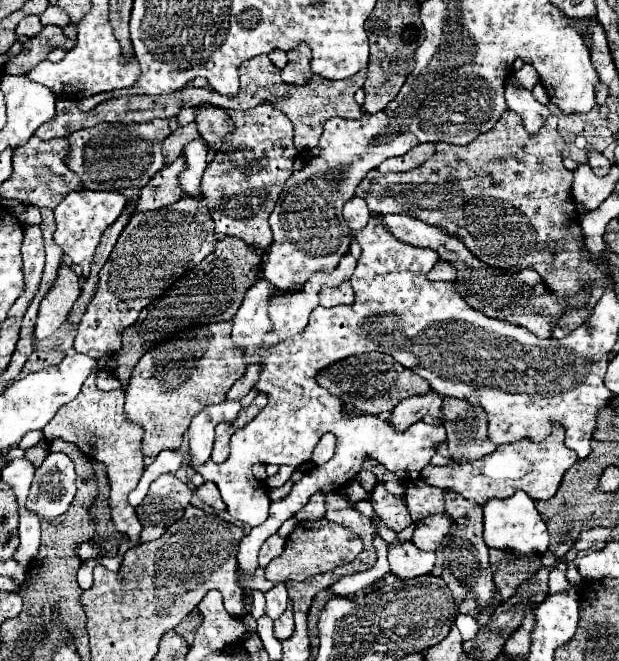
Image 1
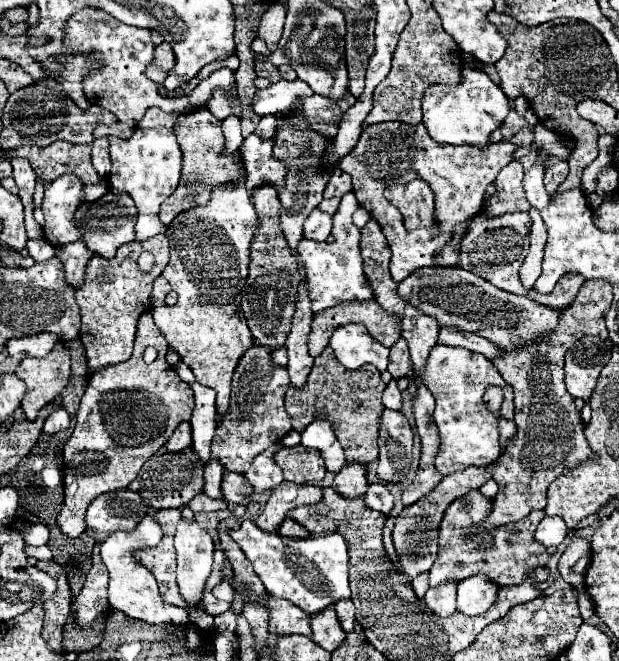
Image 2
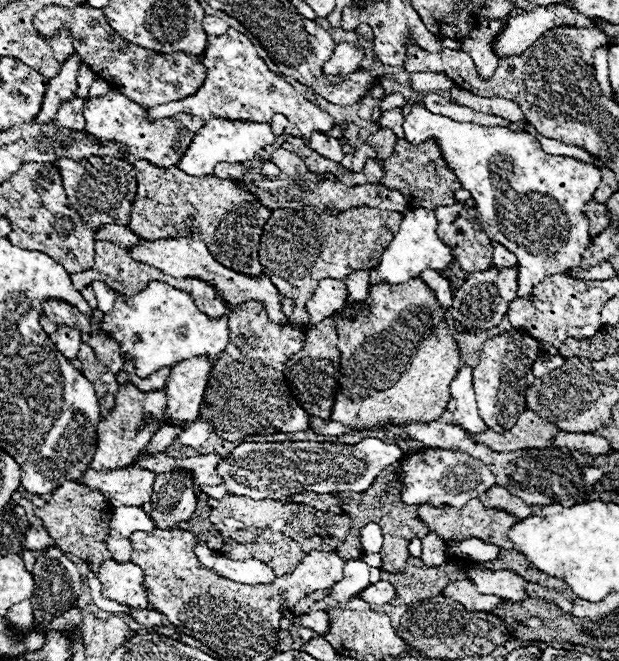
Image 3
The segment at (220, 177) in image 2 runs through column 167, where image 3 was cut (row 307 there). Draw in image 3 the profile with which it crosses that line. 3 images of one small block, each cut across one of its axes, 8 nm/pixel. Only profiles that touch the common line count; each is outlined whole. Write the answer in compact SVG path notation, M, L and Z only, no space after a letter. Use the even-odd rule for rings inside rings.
M184 278L184 280L176 280L176 288L186 290L188 294L192 294L196 306L208 314L210 318L222 316L226 312L226 304L222 300L222 296L218 294L218 290L204 282L204 280L196 280L196 278Z

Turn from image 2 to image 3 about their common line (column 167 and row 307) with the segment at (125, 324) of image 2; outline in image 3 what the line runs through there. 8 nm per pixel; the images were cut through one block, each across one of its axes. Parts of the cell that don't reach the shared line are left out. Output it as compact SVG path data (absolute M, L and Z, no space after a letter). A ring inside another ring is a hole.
M248 300L234 308L228 318L228 326L230 340L224 354L232 358L218 358L216 368L212 368L204 404L200 408L200 418L208 420L214 432L228 442L236 442L252 434L308 430L310 418L292 396L284 376L286 362L298 350L302 350L306 342L306 328L296 324L280 326L272 322L264 310L264 302L260 300Z

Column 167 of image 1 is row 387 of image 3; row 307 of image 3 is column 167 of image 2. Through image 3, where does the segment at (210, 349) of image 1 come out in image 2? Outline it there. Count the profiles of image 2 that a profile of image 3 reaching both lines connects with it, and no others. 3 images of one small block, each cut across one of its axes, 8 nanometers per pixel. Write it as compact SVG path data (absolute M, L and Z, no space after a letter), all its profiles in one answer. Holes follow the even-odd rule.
M144 312L138 320L136 342L130 360L90 374L76 414L76 428L64 446L64 508L60 510L56 522L62 534L68 538L78 538L84 532L84 512L96 496L108 490L126 488L138 476L142 464L166 444L174 428L180 422L190 420L194 408L192 388L168 366L166 352L168 344L154 326L152 314ZM148 346L158 350L158 358L152 364L142 360L142 354ZM116 416L132 416L140 424L130 428L132 432L120 432L120 428L114 428L112 424Z

